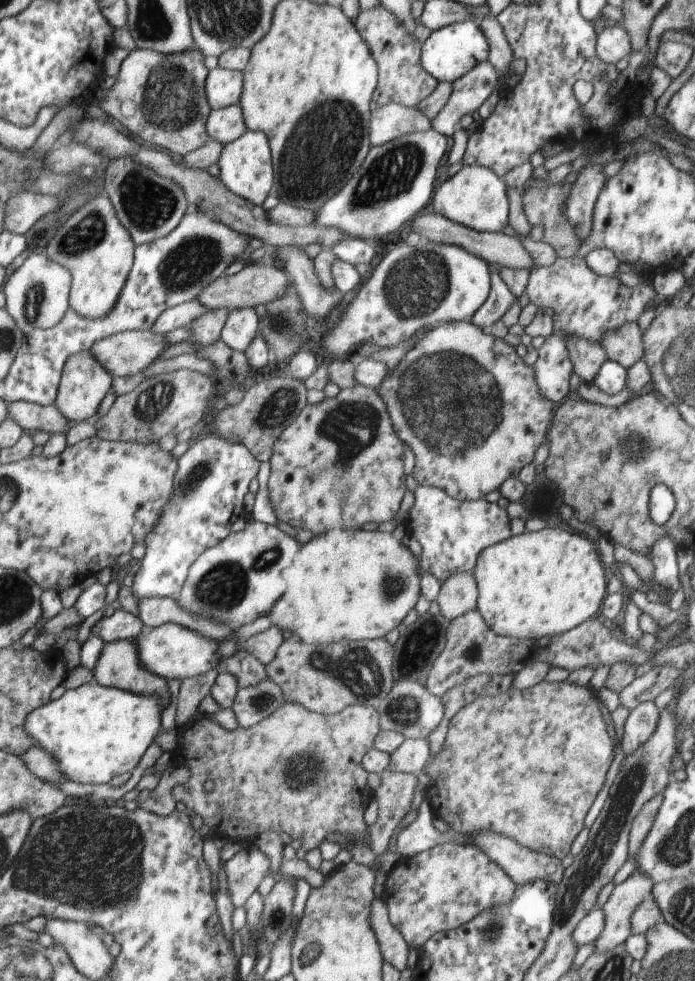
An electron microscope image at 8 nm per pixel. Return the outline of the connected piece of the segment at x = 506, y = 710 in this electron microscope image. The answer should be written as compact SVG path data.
M566 680L559 682L542 681L532 686L532 688L524 690L512 688L508 692L503 692L495 697L482 696L482 698L473 700L464 708L460 708L450 720L442 750L436 756L430 754L422 772L426 788L426 799L432 807L434 816L445 820L450 829L460 832L460 834L472 836L472 834L490 830L490 832L496 832L496 834L502 834L506 838L516 840L516 844L520 844L528 850L532 849L548 856L555 856L562 862L566 862L570 858L570 846L572 846L574 838L585 827L584 818L586 813L590 810L590 806L592 806L597 793L600 792L604 780L606 780L606 773L614 756L613 740L608 735L607 725L602 719L602 710L598 706L595 693L596 691L588 685L568 684Z

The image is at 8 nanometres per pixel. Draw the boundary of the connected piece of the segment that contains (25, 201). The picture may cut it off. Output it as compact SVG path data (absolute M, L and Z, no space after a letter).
M16 192L7 202L3 230L26 235L38 220L46 216L46 212L52 212L58 204L60 200L56 195Z

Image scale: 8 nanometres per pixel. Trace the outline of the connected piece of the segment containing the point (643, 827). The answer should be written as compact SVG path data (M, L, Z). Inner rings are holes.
M663 793L657 794L650 802L646 802L642 806L642 810L638 812L629 834L628 859L634 860L636 858L642 842L646 840L646 836L648 836L652 824L654 824L654 818L656 818L662 802L664 802Z

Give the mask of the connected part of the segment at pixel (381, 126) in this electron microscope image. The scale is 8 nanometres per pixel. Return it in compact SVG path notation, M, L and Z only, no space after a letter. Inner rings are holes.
M390 103L371 111L370 140L380 146L413 132L424 132L432 122L416 107Z

